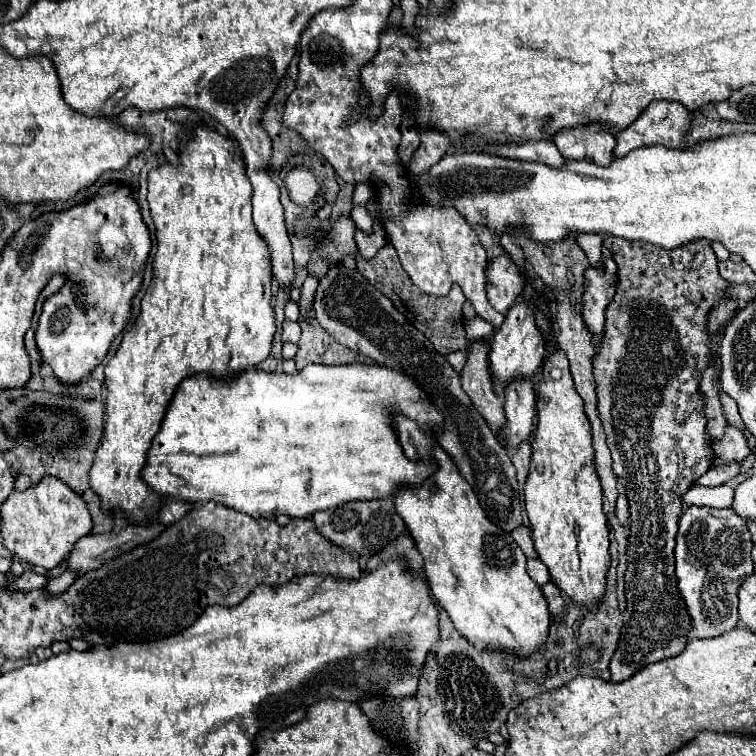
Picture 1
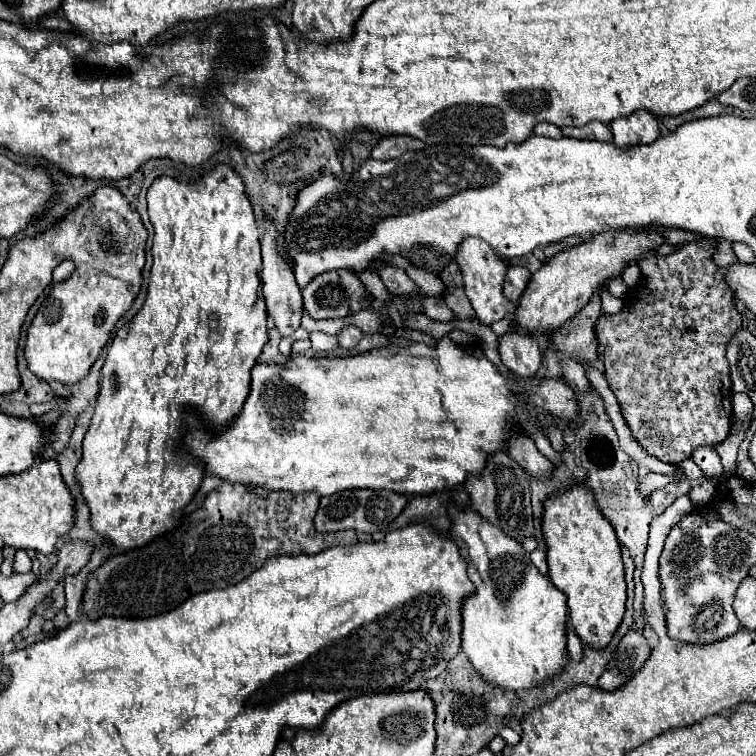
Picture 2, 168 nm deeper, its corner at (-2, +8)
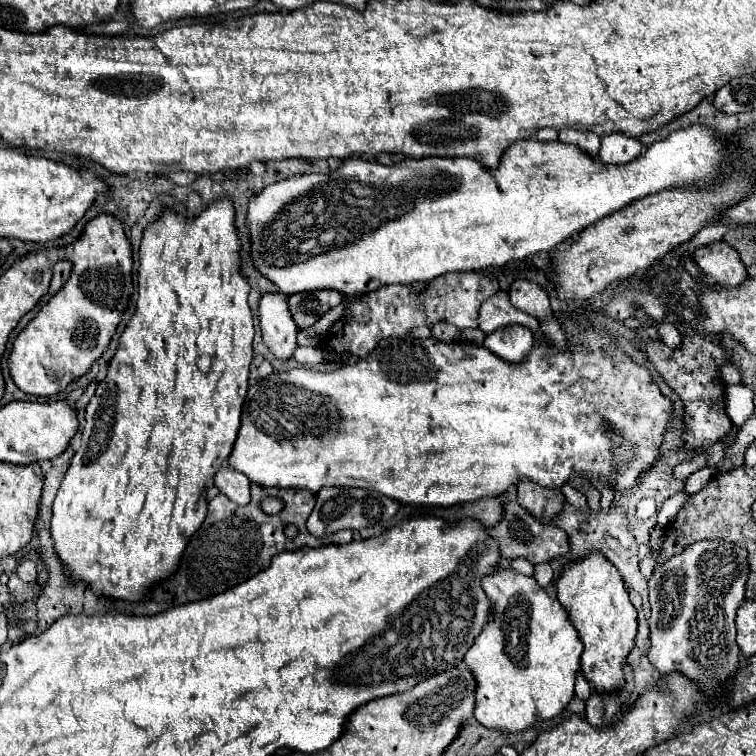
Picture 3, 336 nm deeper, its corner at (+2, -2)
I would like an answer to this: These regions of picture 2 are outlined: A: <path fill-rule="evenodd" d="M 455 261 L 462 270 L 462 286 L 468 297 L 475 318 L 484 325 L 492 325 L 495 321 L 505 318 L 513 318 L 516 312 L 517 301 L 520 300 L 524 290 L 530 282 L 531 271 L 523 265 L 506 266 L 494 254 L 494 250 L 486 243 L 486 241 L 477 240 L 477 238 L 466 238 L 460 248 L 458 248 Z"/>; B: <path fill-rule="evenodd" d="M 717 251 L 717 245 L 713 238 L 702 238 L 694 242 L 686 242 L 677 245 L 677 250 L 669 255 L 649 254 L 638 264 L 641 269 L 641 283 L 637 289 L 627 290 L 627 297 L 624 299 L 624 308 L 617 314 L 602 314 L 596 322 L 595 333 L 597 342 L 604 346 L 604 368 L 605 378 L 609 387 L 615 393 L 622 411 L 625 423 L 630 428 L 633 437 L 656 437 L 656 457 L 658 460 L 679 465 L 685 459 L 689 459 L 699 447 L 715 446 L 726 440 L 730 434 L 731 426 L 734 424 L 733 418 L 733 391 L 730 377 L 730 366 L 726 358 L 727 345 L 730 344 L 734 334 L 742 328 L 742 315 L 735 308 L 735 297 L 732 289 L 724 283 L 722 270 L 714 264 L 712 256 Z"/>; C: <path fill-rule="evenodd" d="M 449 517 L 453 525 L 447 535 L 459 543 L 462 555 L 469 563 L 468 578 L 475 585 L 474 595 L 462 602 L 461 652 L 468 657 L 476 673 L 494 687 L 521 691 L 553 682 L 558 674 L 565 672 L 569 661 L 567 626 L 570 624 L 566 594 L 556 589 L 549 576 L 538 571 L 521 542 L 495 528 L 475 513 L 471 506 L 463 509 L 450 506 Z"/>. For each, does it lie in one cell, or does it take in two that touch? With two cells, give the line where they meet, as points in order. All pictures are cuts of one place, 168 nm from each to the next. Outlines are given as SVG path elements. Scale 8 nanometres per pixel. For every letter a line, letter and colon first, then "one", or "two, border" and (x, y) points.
A: two, border (507, 266), (503, 278), (502, 291), (514, 304)
B: one
C: one

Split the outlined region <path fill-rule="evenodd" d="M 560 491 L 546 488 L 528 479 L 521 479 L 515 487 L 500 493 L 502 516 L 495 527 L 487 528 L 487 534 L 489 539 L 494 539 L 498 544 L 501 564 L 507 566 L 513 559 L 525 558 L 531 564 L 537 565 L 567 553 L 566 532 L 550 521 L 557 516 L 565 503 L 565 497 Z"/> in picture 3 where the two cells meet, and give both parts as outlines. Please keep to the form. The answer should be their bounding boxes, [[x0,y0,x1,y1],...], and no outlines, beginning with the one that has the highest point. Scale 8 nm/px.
[[515,479,565,521],[487,487,568,565]]

